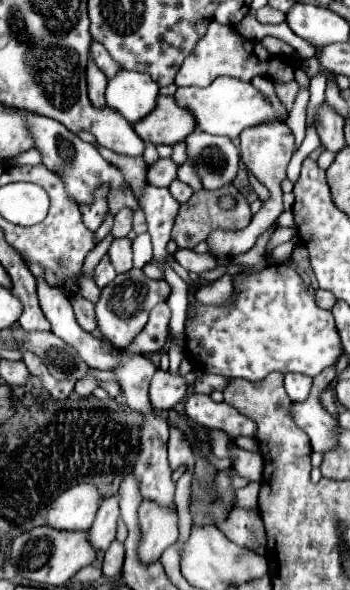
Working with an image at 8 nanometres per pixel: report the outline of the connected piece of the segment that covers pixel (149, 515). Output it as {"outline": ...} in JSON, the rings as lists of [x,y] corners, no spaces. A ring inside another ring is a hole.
{"outline":[[[143,500],[139,506],[139,528],[141,540],[137,554],[141,562],[159,560],[163,550],[175,544],[175,540],[179,538],[177,516],[149,500]]]}

